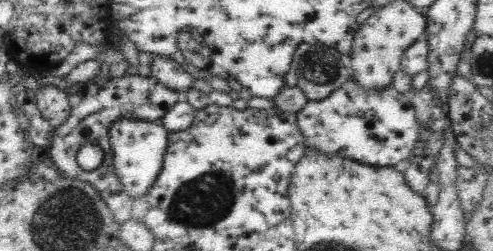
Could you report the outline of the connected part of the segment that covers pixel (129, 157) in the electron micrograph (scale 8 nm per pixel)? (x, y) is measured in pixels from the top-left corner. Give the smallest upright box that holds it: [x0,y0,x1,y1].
[109,119,169,206]

